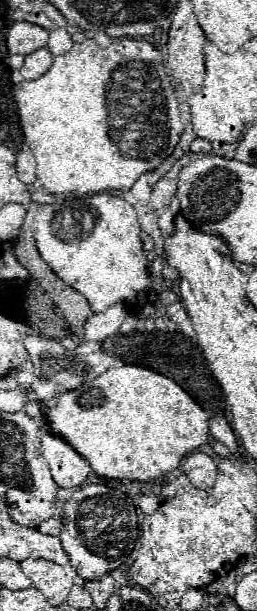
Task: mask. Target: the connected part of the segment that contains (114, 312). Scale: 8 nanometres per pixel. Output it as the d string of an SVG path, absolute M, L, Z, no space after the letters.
M114 305L104 313L90 315L90 319L86 319L84 323L84 339L103 342L108 337L117 335L127 315L128 309L125 305Z

